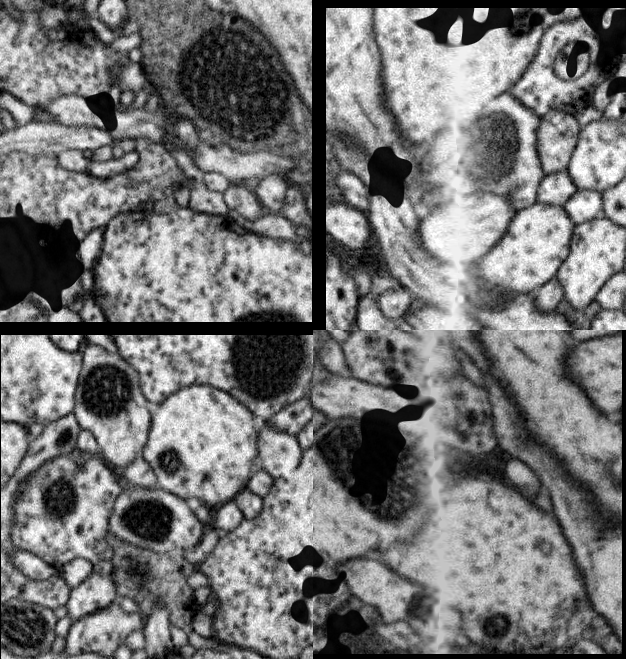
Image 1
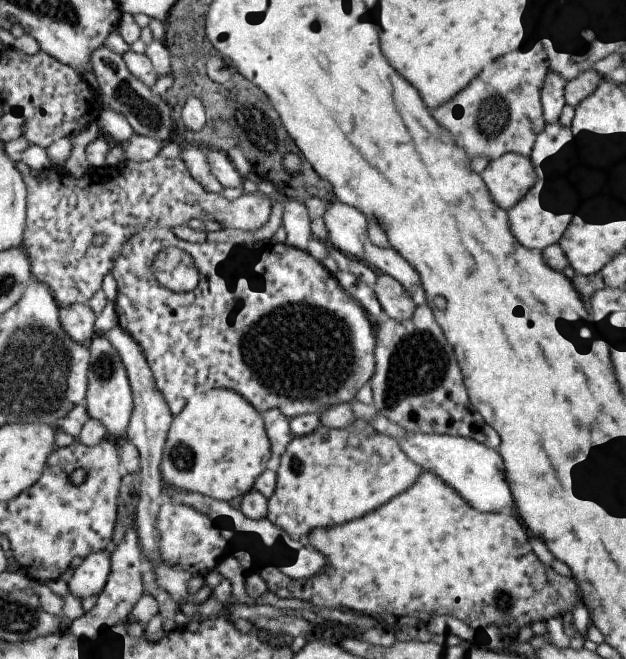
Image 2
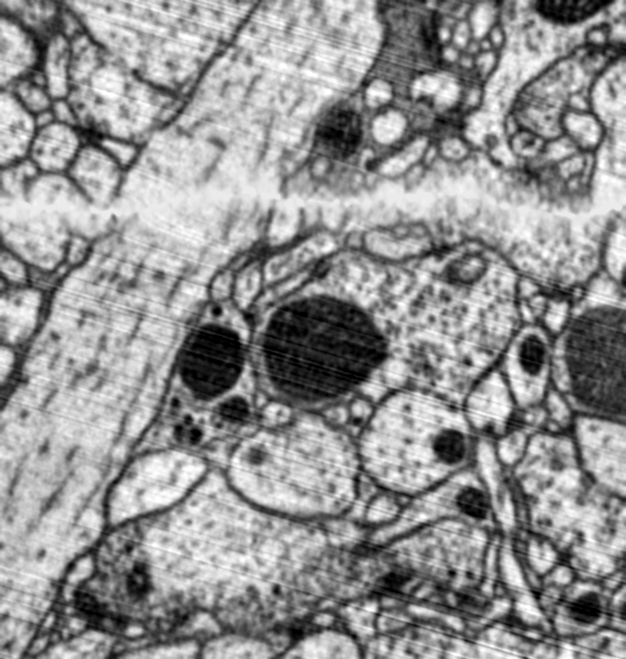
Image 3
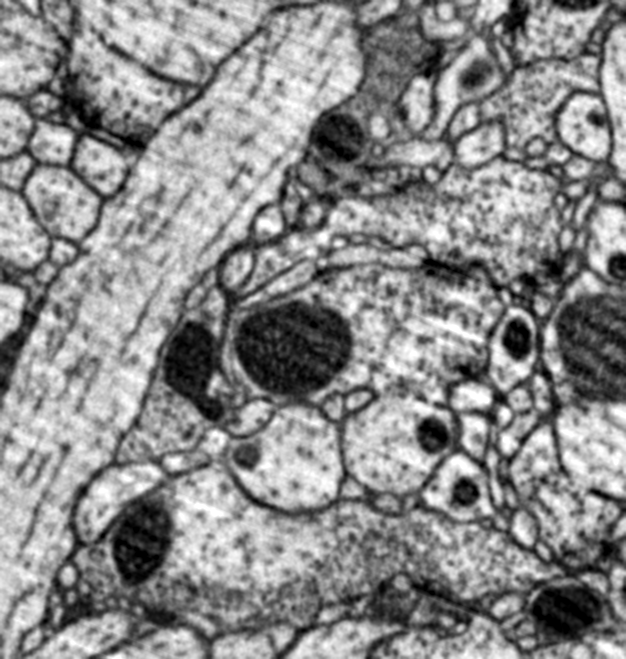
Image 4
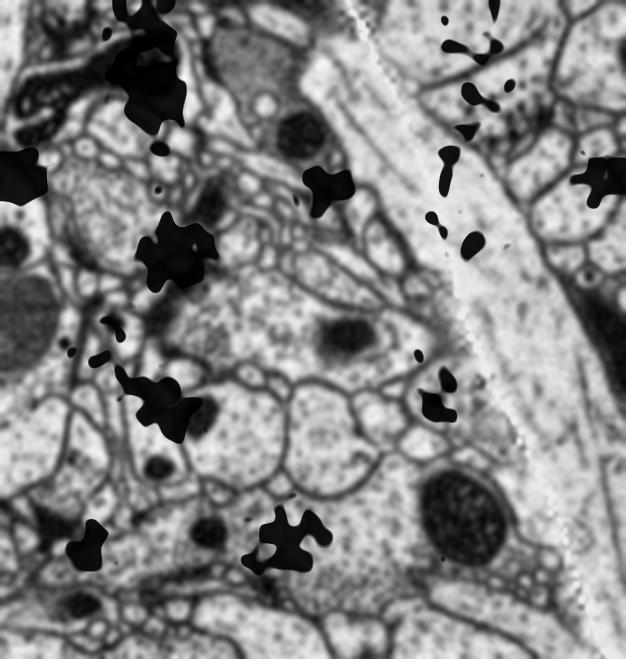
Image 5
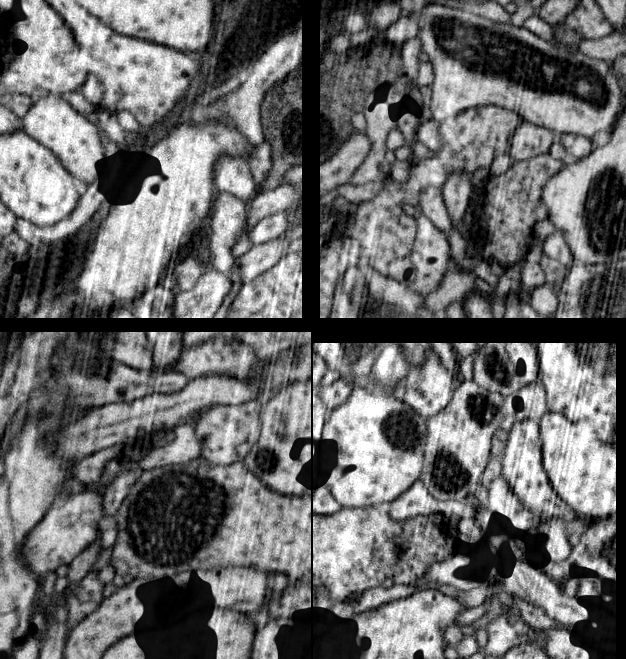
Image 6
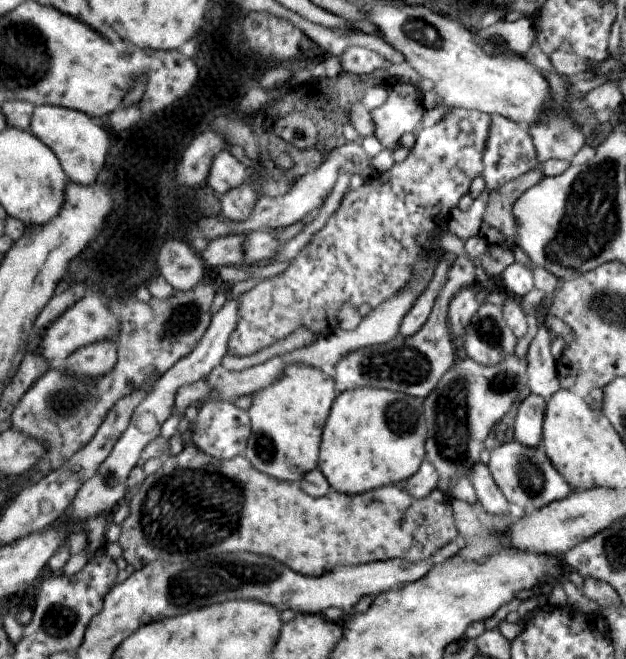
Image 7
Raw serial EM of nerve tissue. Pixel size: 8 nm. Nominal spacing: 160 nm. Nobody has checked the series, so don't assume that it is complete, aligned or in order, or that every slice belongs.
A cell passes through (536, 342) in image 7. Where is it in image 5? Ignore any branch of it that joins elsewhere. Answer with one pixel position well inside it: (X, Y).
(86, 395)

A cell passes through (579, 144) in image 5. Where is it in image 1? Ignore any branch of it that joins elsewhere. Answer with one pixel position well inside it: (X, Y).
(556, 189)

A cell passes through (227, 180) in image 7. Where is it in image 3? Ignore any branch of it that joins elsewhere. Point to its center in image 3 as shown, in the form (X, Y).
(283, 228)

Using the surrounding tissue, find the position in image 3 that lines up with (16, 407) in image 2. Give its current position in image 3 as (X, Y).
(620, 407)

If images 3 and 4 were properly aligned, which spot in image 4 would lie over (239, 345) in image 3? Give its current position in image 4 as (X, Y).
(228, 345)

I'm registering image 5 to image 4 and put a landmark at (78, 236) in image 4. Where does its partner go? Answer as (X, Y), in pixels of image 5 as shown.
(550, 244)

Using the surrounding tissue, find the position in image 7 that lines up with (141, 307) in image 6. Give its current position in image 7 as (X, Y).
(152, 319)

